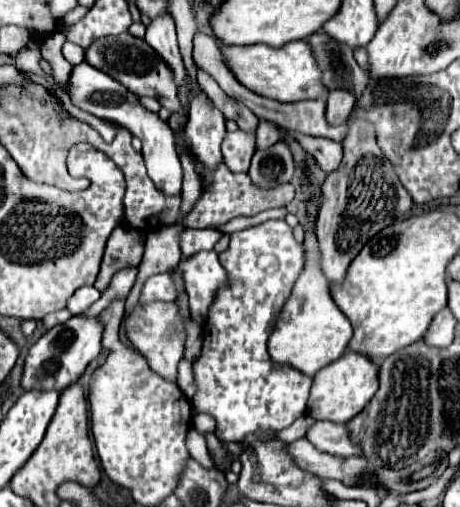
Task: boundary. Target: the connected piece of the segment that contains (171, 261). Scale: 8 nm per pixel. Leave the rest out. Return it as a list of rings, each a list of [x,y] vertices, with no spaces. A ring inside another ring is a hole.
[[[163,226],[159,230],[155,230],[153,234],[147,234],[147,244],[145,244],[145,256],[139,264],[139,274],[137,274],[137,282],[131,290],[131,294],[127,296],[125,302],[125,315],[123,316],[119,337],[121,342],[128,348],[139,353],[135,347],[129,342],[126,331],[125,321],[135,304],[139,304],[139,290],[143,286],[143,282],[157,274],[157,272],[175,272],[179,268],[181,262],[181,250],[179,250],[179,232],[183,230],[183,226]]]

